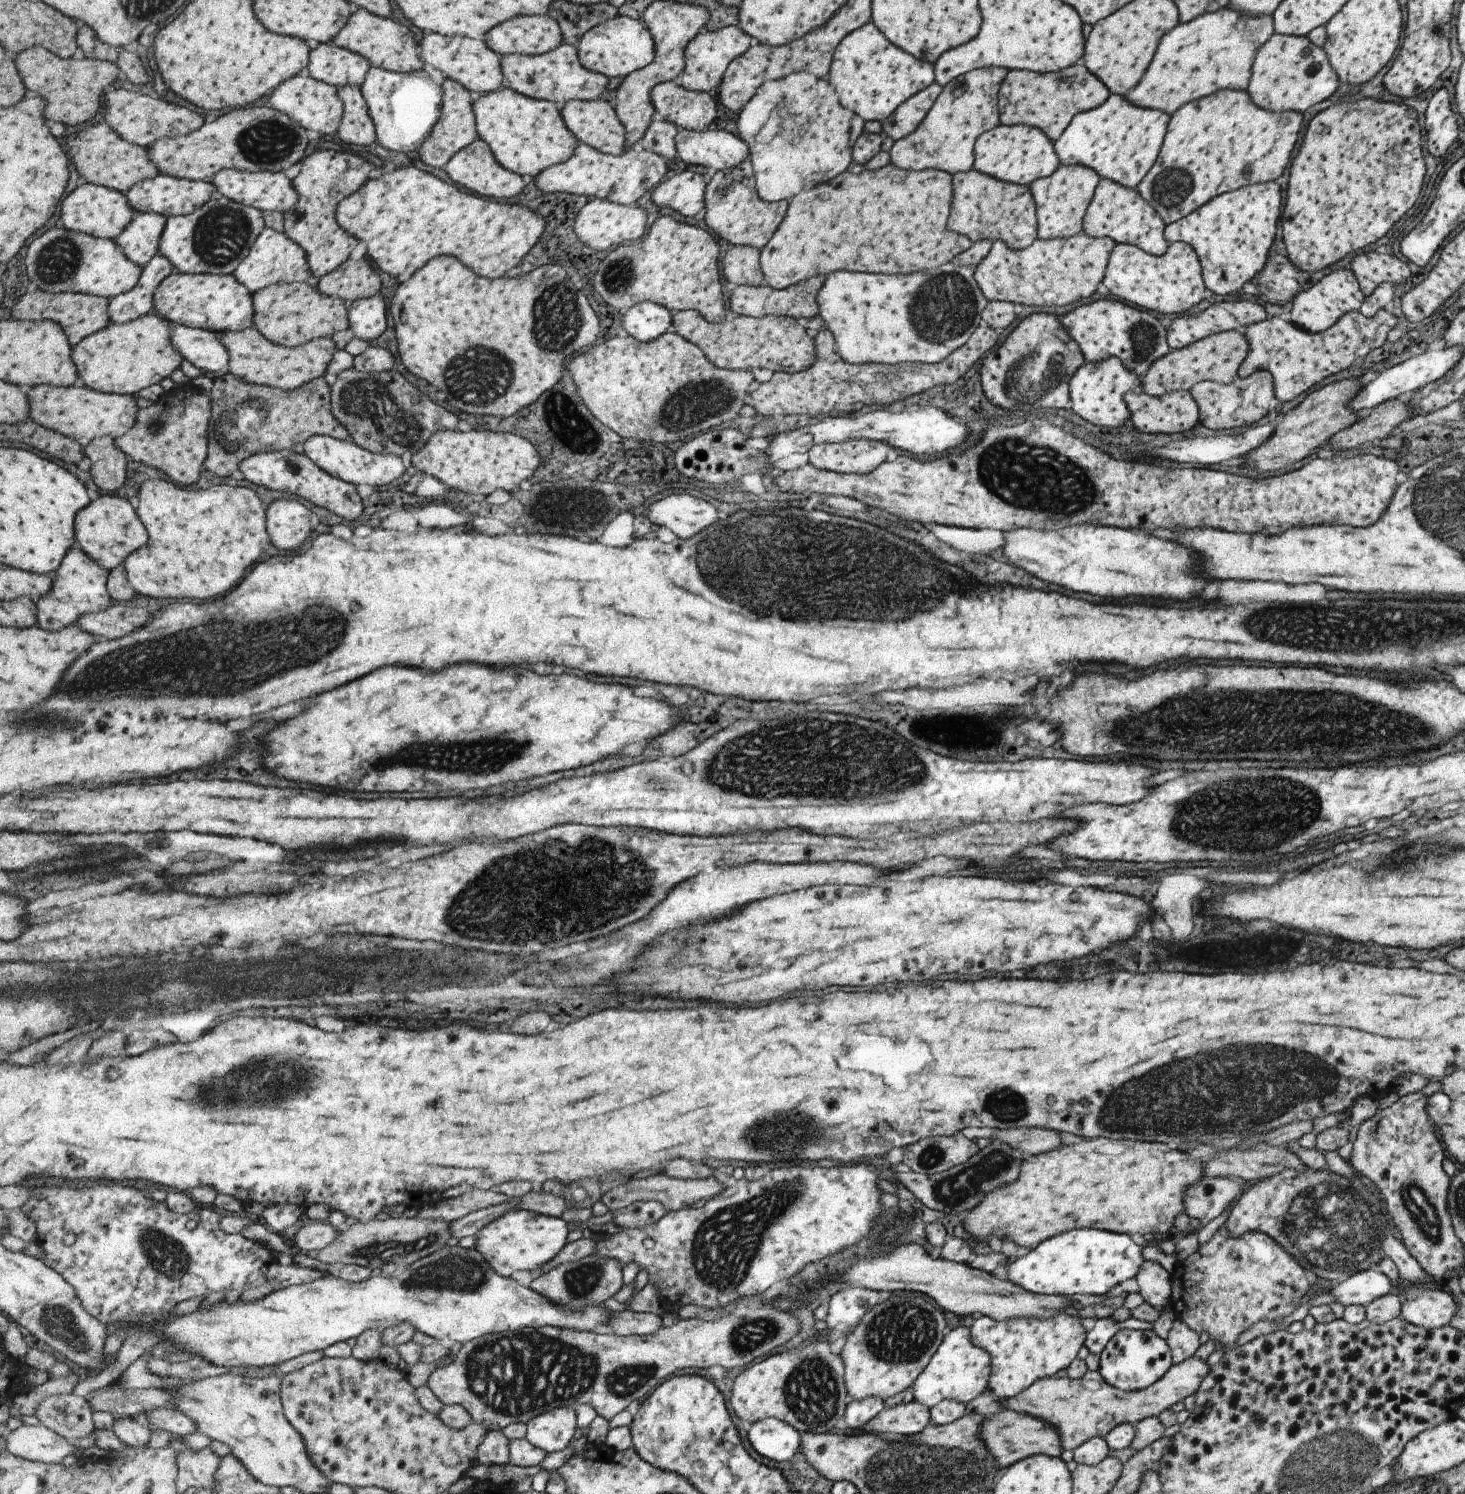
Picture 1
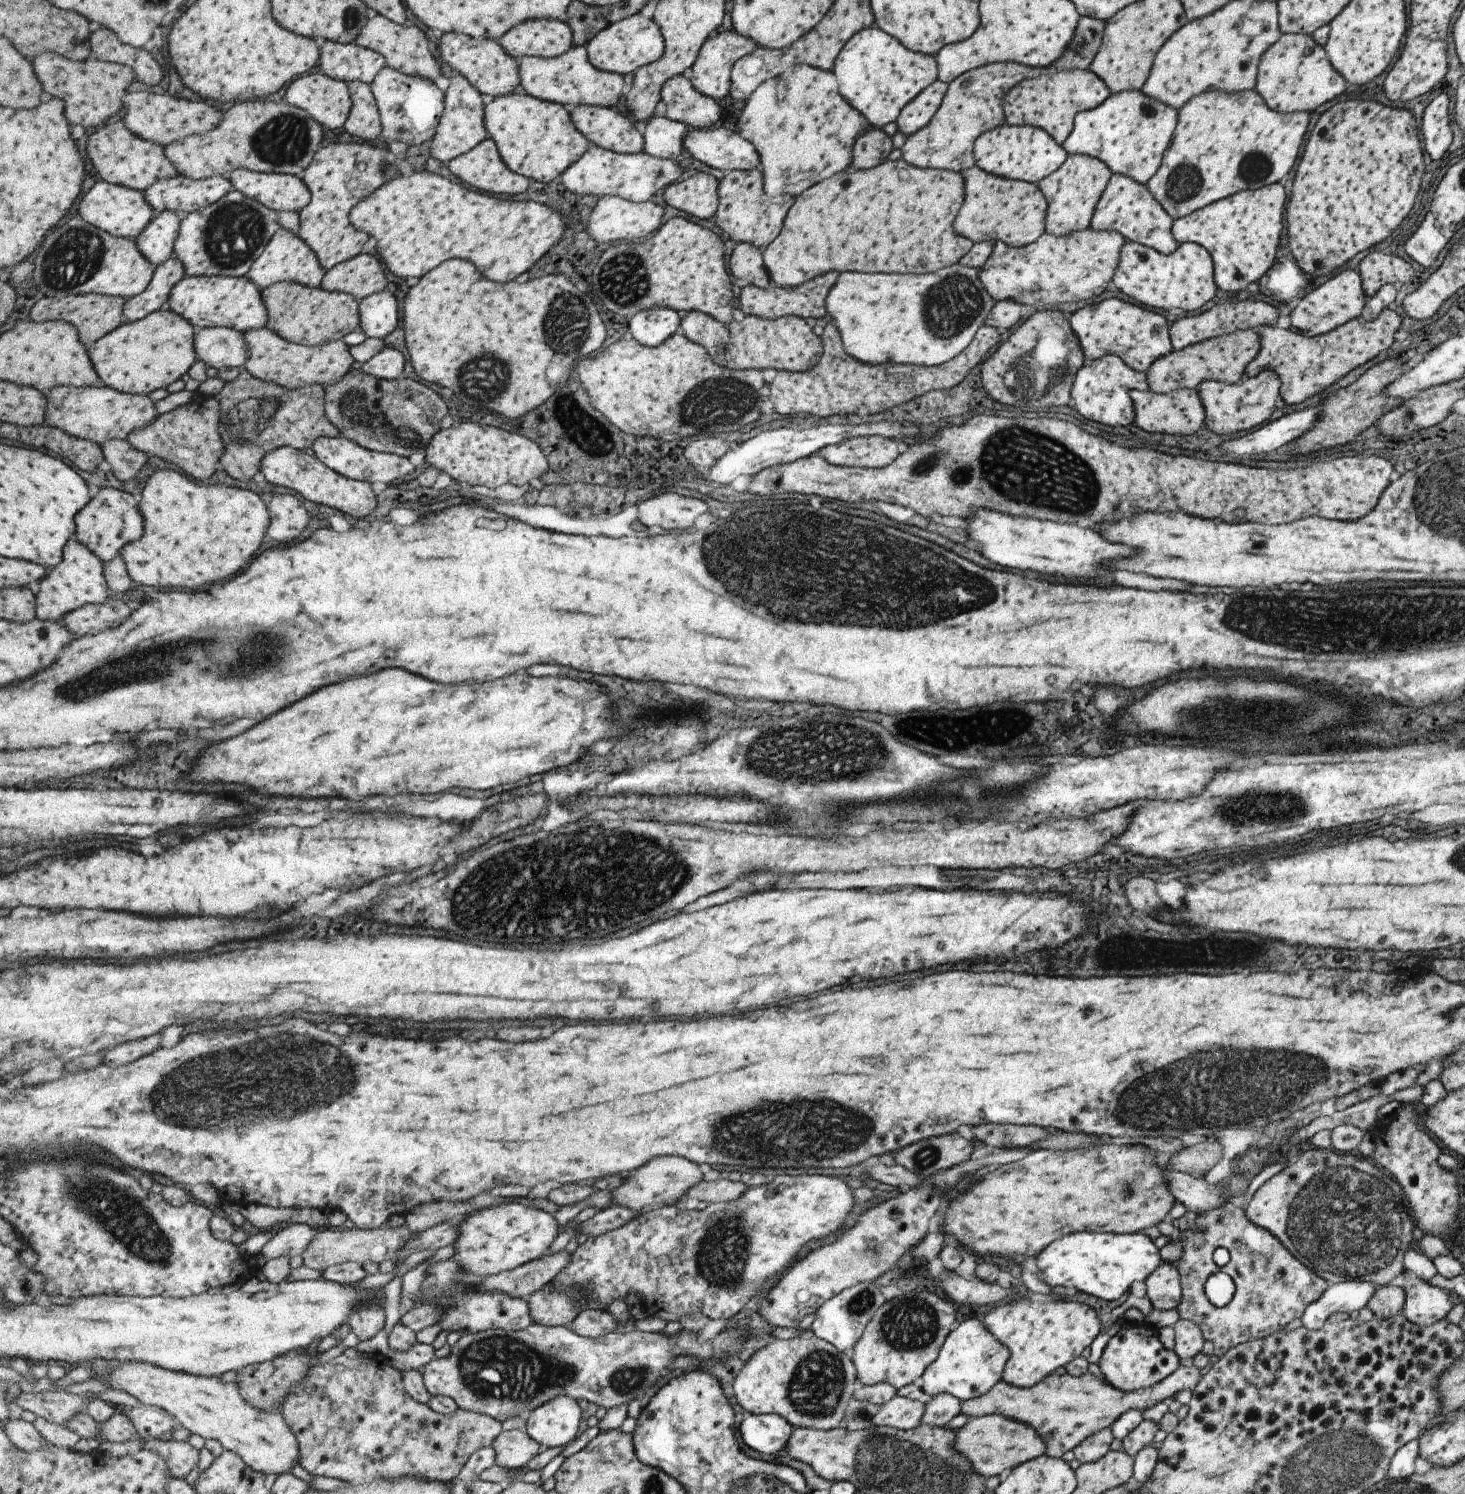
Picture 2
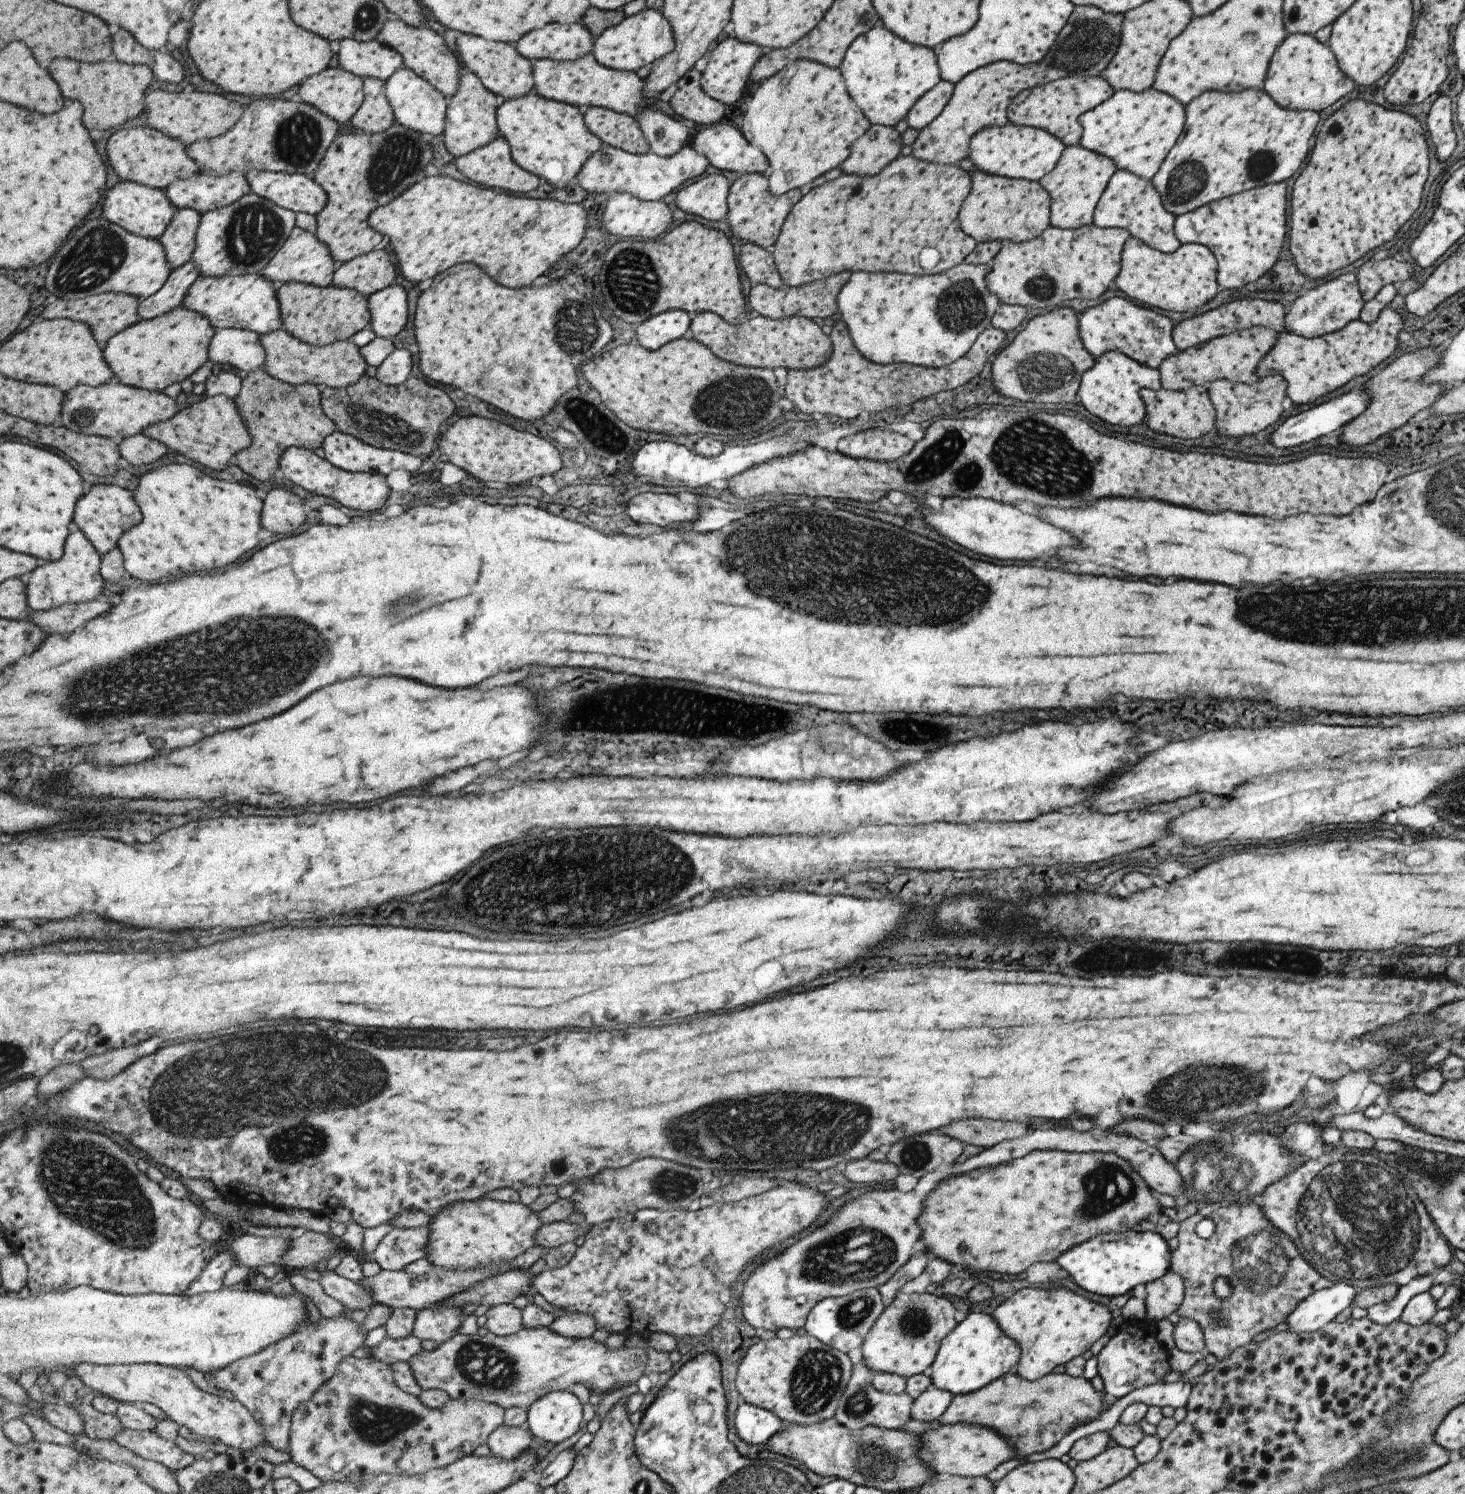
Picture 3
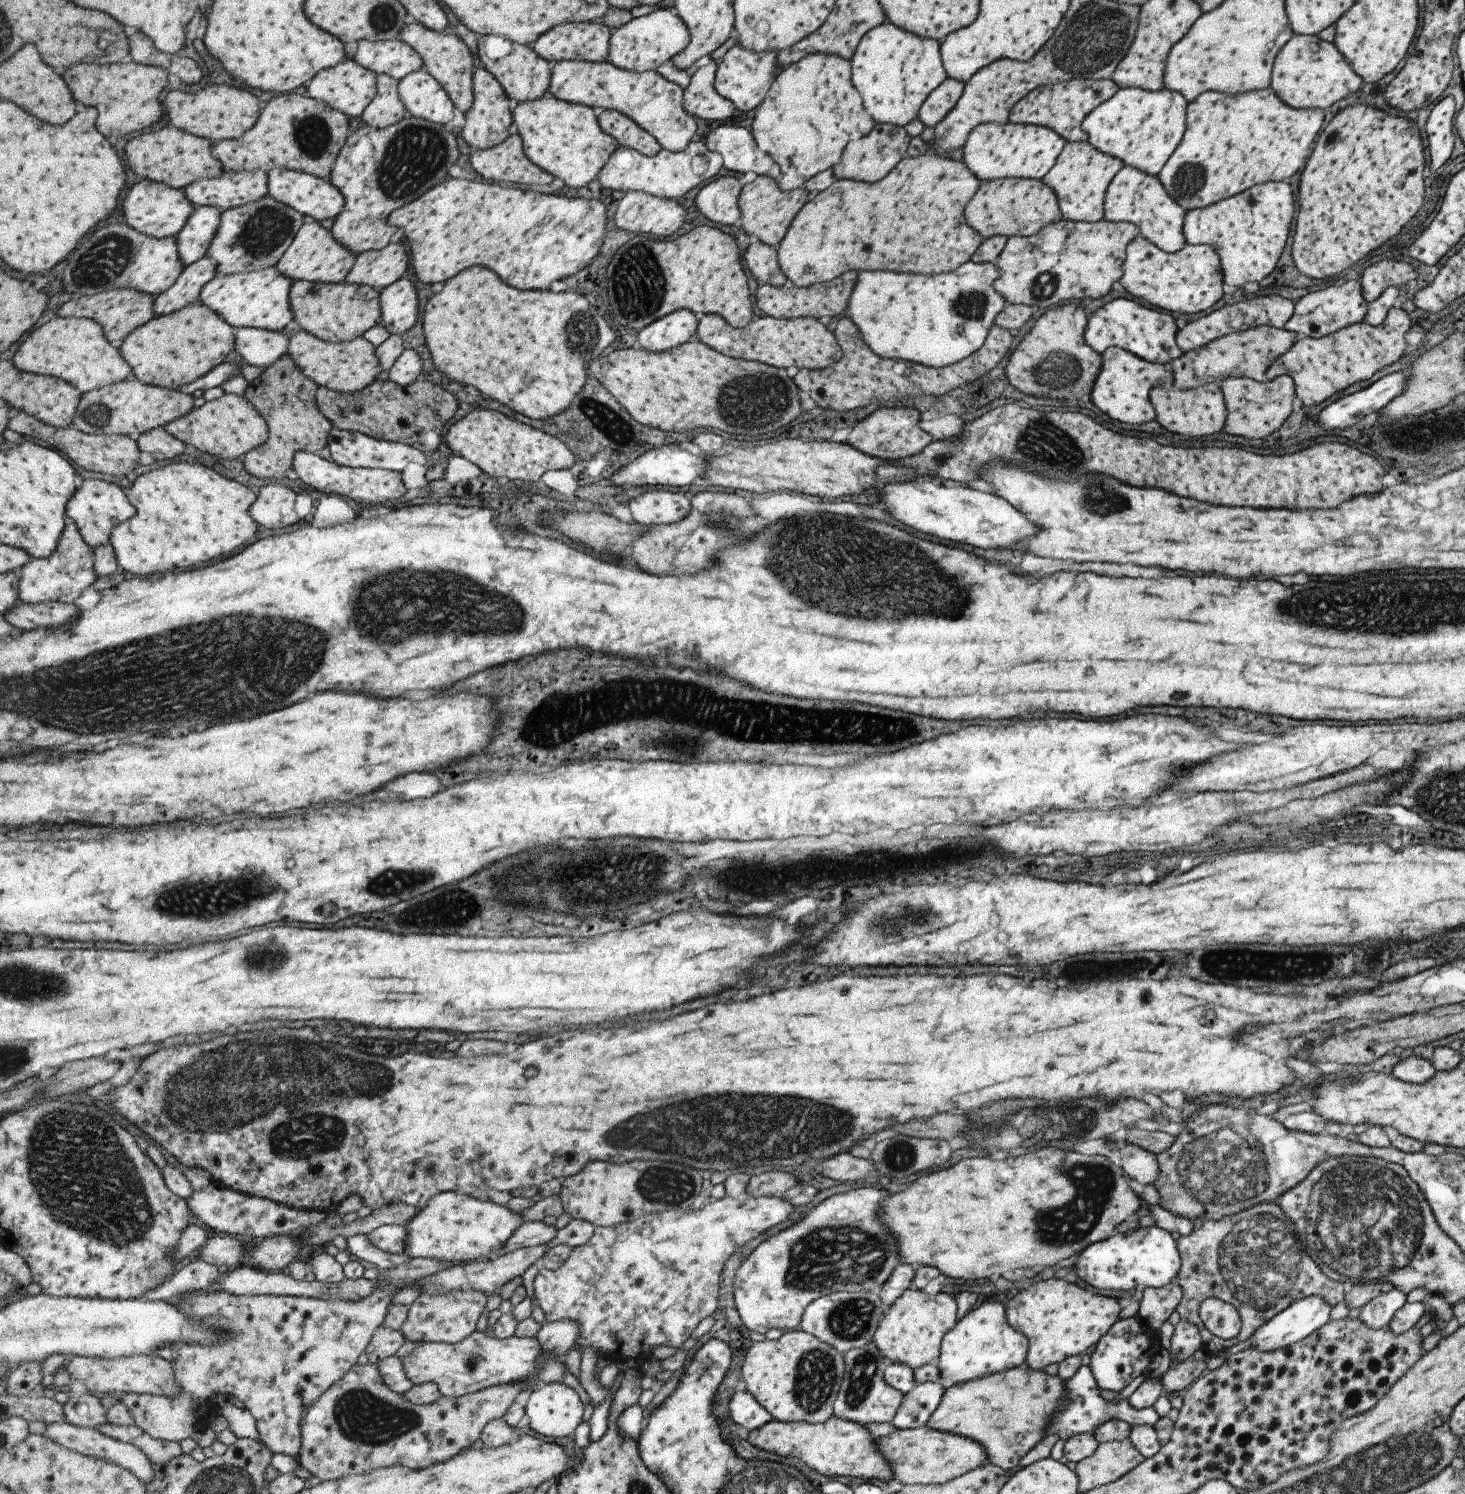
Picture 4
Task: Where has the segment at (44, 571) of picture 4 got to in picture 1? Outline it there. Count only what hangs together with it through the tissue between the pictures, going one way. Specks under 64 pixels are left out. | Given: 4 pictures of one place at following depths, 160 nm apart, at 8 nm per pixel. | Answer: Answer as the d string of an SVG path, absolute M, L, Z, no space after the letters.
M73 546L54 574L53 588L38 603L38 624L55 631L77 624L81 615L96 613L109 608L113 598L108 589L110 572L93 560L81 546Z

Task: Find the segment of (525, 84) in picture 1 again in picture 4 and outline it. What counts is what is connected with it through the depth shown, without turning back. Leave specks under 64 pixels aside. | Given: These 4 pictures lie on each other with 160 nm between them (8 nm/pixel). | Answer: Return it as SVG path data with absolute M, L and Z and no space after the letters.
M608 60L600 63L561 61L553 63L550 92L570 103L589 105L599 111L616 110L624 113L651 133L663 150L683 150L697 130L696 118L682 107L682 88L663 78L657 71L638 73L612 65Z

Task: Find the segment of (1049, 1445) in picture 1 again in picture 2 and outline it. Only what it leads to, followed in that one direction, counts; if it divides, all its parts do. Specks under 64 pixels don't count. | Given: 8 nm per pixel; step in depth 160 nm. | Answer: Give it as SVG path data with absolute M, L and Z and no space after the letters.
M999 1415L968 1419L963 1426L954 1430L952 1447L955 1452L968 1459L971 1470L983 1478L997 1476L1003 1470L1010 1470L1044 1454L1043 1441L1039 1440L1030 1426Z

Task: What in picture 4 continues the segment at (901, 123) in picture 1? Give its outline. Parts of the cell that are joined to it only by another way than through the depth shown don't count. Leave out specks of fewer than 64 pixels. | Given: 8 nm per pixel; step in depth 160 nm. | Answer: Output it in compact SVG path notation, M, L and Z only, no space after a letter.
M949 77L934 88L921 103L917 119L924 126L934 127L956 105L964 89L964 82Z

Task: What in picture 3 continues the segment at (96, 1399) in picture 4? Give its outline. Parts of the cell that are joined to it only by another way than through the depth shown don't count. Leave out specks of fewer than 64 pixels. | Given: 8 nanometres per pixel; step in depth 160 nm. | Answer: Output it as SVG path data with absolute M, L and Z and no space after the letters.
M85 1390L85 1398L80 1398L79 1400L75 1401L72 1404L72 1407L76 1411L78 1411L78 1414L84 1421L84 1430L88 1434L89 1437L91 1437L92 1439L105 1439L105 1440L113 1441L114 1436L117 1436L119 1432L125 1429L123 1426L123 1423L121 1422L121 1420L119 1420L119 1417L116 1414L104 1413L104 1412L101 1412L100 1410L97 1410L97 1408L95 1408L95 1405L92 1402L93 1402L93 1399L91 1400L89 1396L86 1396L86 1390Z

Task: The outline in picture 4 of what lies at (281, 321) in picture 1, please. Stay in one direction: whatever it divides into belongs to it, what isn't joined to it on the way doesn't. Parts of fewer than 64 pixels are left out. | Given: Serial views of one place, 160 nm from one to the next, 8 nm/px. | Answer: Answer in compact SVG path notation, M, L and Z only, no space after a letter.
M346 280L342 283L314 283L296 281L292 286L292 307L296 314L296 322L307 332L318 336L324 341L342 343L363 336L373 326L381 324L384 318L382 291L368 284L351 284Z

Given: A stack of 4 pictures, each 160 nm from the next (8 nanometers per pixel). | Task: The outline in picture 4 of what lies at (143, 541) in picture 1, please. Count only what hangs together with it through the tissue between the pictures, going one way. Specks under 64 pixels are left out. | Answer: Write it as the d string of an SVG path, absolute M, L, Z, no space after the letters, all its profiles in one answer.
M98 479L85 480L85 483L68 503L68 518L76 522L80 533L94 550L110 542L112 531L119 524L136 516L136 513L137 510L129 500L128 491L119 488L117 484Z

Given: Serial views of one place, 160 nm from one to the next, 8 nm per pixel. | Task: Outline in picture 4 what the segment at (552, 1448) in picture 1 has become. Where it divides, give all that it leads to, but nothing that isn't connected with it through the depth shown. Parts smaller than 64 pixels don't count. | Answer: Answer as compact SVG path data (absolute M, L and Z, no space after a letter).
M562 1382L532 1391L526 1404L530 1428L547 1438L573 1436L583 1423L585 1404L577 1390Z

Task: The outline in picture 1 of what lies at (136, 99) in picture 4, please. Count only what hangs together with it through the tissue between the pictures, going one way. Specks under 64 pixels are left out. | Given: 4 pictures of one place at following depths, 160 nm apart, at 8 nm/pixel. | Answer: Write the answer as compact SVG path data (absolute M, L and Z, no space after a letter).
M34 46L29 48L29 52L23 52L17 60L17 66L21 68L21 76L25 76L25 84L29 84L29 88L33 90L39 90L43 96L49 98L49 102L53 102L49 104L49 118L67 126L91 122L101 110L105 88L121 78L121 70L115 62L89 59L87 56L83 60L72 57L63 60L63 57L43 46Z

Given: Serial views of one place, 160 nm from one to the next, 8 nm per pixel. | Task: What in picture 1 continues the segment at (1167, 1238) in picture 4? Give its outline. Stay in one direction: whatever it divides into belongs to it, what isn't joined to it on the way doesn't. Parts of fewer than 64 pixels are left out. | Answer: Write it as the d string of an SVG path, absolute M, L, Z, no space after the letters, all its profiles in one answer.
M1069 1230L1043 1240L1033 1250L1026 1250L1012 1262L1007 1262L1005 1280L1033 1294L1101 1296L1119 1282L1135 1277L1143 1262L1141 1248L1125 1234Z

